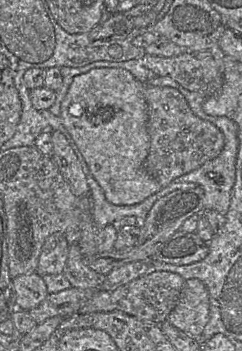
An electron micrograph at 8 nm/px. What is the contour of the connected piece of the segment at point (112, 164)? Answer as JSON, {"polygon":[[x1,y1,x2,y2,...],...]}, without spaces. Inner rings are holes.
{"polygon":[[103,67,75,76,61,103,60,118,108,202,115,205,134,205,162,189,162,186,144,167,150,145,147,129,148,107,144,95,144,84,129,71]]}

